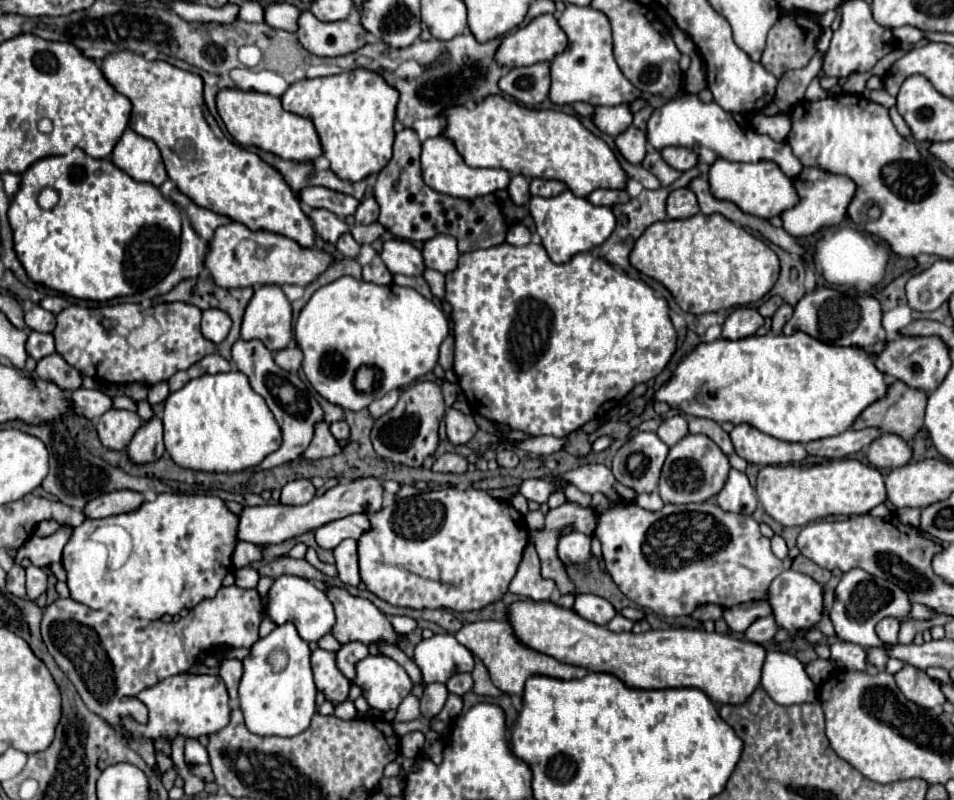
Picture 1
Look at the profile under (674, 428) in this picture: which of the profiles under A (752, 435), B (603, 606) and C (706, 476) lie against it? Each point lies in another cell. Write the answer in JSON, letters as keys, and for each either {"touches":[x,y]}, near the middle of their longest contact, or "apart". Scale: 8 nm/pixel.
{"A":"apart","B":"apart","C":{"touches":[679,440]}}

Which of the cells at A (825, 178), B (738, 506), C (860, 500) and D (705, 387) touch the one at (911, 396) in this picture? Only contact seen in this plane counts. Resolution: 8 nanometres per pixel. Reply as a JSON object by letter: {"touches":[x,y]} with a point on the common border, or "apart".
{"A":"apart","B":"apart","C":"apart","D":{"touches":[871,402]}}

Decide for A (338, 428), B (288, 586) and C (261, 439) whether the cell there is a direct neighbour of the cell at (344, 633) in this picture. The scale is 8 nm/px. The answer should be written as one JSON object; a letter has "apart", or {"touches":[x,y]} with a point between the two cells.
{"A":"apart","B":{"touches":[332,606]},"C":"apart"}

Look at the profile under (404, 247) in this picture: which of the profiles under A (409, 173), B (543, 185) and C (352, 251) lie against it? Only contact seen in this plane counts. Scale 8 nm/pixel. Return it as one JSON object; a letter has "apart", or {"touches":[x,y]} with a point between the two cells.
{"A":{"touches":[401,238]},"B":"apart","C":"apart"}

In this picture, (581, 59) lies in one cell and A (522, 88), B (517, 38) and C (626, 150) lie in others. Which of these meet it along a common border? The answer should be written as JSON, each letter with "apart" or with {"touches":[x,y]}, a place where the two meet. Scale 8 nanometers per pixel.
{"A":{"touches":[550,79]},"B":{"touches":[566,36]},"C":"apart"}

